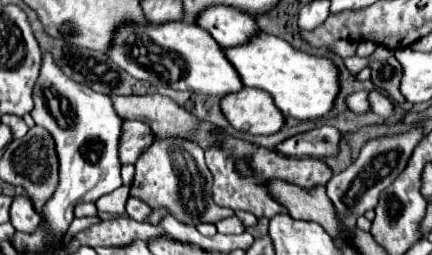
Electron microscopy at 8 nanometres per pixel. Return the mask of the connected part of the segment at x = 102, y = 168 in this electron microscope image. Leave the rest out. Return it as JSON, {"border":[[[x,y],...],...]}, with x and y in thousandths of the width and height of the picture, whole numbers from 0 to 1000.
{"border":[[[102,216],[97,278],[79,341],[79,427],[74,459],[83,490],[111,506],[130,553],[139,624],[139,718],[120,780],[102,804],[106,890],[120,929],[139,929],[171,859],[171,812],[199,788],[227,788],[236,765],[269,749],[282,725],[282,639],[273,608],[287,459],[269,451],[259,388],[231,373],[208,341],[194,341],[153,302],[120,216]]]}

